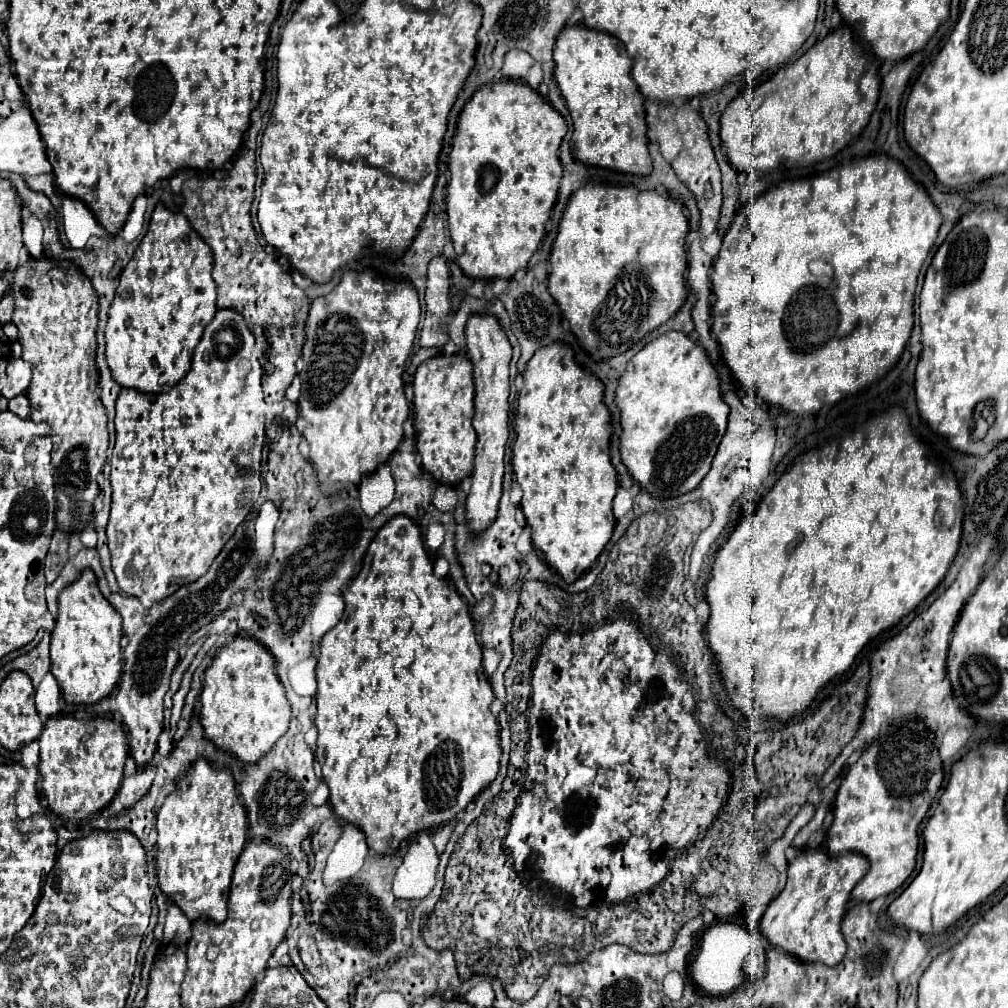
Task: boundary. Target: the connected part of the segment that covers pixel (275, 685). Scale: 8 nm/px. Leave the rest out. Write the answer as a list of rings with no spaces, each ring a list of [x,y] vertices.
[[[236,636],[226,644],[212,666],[206,670],[204,688],[200,694],[200,724],[204,738],[216,748],[234,754],[244,764],[256,764],[264,758],[290,724],[290,704],[284,686],[276,676],[276,662],[260,642],[246,636]]]

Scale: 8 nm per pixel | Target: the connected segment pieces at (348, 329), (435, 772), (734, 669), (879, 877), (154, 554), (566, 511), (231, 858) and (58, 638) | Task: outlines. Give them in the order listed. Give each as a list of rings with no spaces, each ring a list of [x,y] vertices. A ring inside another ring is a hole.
[[[372,270],[342,276],[340,284],[324,298],[310,304],[306,344],[302,350],[302,392],[298,398],[300,416],[308,422],[302,436],[310,444],[310,456],[324,494],[340,494],[356,488],[364,474],[372,474],[380,464],[396,452],[404,440],[404,422],[410,416],[410,406],[404,396],[404,364],[412,352],[416,328],[420,322],[420,302],[412,286],[384,280]]]
[[[404,516],[392,518],[378,530],[376,538],[372,540],[364,556],[360,574],[344,590],[344,600],[346,600],[346,608],[344,608],[342,620],[330,632],[324,634],[318,646],[318,666],[316,666],[318,692],[316,692],[316,716],[314,716],[314,724],[318,728],[316,760],[322,766],[322,780],[328,784],[328,790],[330,790],[328,802],[334,814],[346,824],[360,828],[366,836],[368,848],[376,852],[378,856],[384,856],[398,850],[400,844],[408,840],[410,836],[422,830],[440,828],[446,822],[454,820],[484,788],[490,786],[490,782],[498,774],[498,762],[502,758],[500,740],[498,740],[500,728],[490,710],[494,692],[482,670],[482,648],[476,642],[470,608],[464,602],[464,598],[454,590],[454,586],[450,586],[446,578],[434,576],[434,566],[424,546],[422,532],[410,518],[404,518]]]
[[[892,408],[890,412],[884,412],[854,430],[854,434],[838,440],[838,448],[828,444],[806,452],[802,460],[786,470],[776,486],[762,498],[756,512],[744,520],[745,525],[738,524],[716,552],[710,578],[706,582],[706,602],[710,606],[710,618],[706,622],[708,646],[716,656],[726,698],[740,714],[746,718],[774,718],[774,722],[786,724],[796,714],[802,714],[832,678],[842,676],[870,640],[896,626],[942,582],[958,552],[962,532],[962,494],[954,472],[948,471],[948,464],[928,458],[926,446],[912,434],[904,410]]]
[[[908,716],[890,722],[890,726],[880,732],[880,738],[870,742],[860,754],[860,758],[850,764],[848,770],[842,774],[832,808],[834,820],[826,834],[826,850],[834,856],[856,852],[868,860],[870,868],[866,876],[852,890],[854,900],[872,902],[878,896],[888,896],[890,892],[898,890],[912,874],[918,852],[918,826],[928,814],[932,798],[936,796],[936,790],[942,786],[942,782],[944,770],[942,760],[938,756],[938,748],[934,746],[934,734],[918,716]]]
[[[218,310],[214,320],[206,326],[204,338],[194,350],[192,368],[184,376],[184,380],[174,386],[166,388],[160,394],[136,394],[136,390],[122,390],[120,398],[116,400],[116,444],[112,452],[112,472],[110,472],[110,484],[112,484],[112,512],[108,522],[108,546],[112,554],[112,570],[116,574],[116,582],[120,590],[132,598],[138,598],[142,606],[152,606],[154,602],[160,602],[168,596],[172,596],[180,586],[196,582],[214,562],[214,558],[220,554],[224,544],[234,536],[238,524],[250,514],[252,506],[258,500],[260,494],[260,458],[262,458],[262,446],[264,446],[264,392],[262,392],[262,366],[256,358],[256,344],[254,336],[248,330],[244,318],[236,314],[234,310]]]
[[[548,346],[548,350],[538,350],[524,370],[524,388],[518,394],[512,468],[518,486],[524,490],[524,504],[520,506],[524,506],[522,512],[532,530],[532,544],[544,554],[548,566],[552,566],[568,584],[578,580],[594,564],[614,530],[612,500],[618,490],[618,478],[608,452],[612,436],[610,412],[602,398],[602,382],[576,364],[574,352],[568,346]]]
[[[206,760],[196,762],[182,782],[164,798],[162,808],[156,814],[156,830],[156,878],[160,890],[184,912],[190,922],[202,916],[212,922],[224,922],[232,870],[246,844],[246,810],[238,802],[238,790],[232,774],[228,770],[212,768]]]
[[[84,570],[72,586],[62,590],[58,606],[60,610],[50,640],[50,672],[68,704],[96,704],[112,694],[122,676],[122,618],[100,594],[92,570]]]

